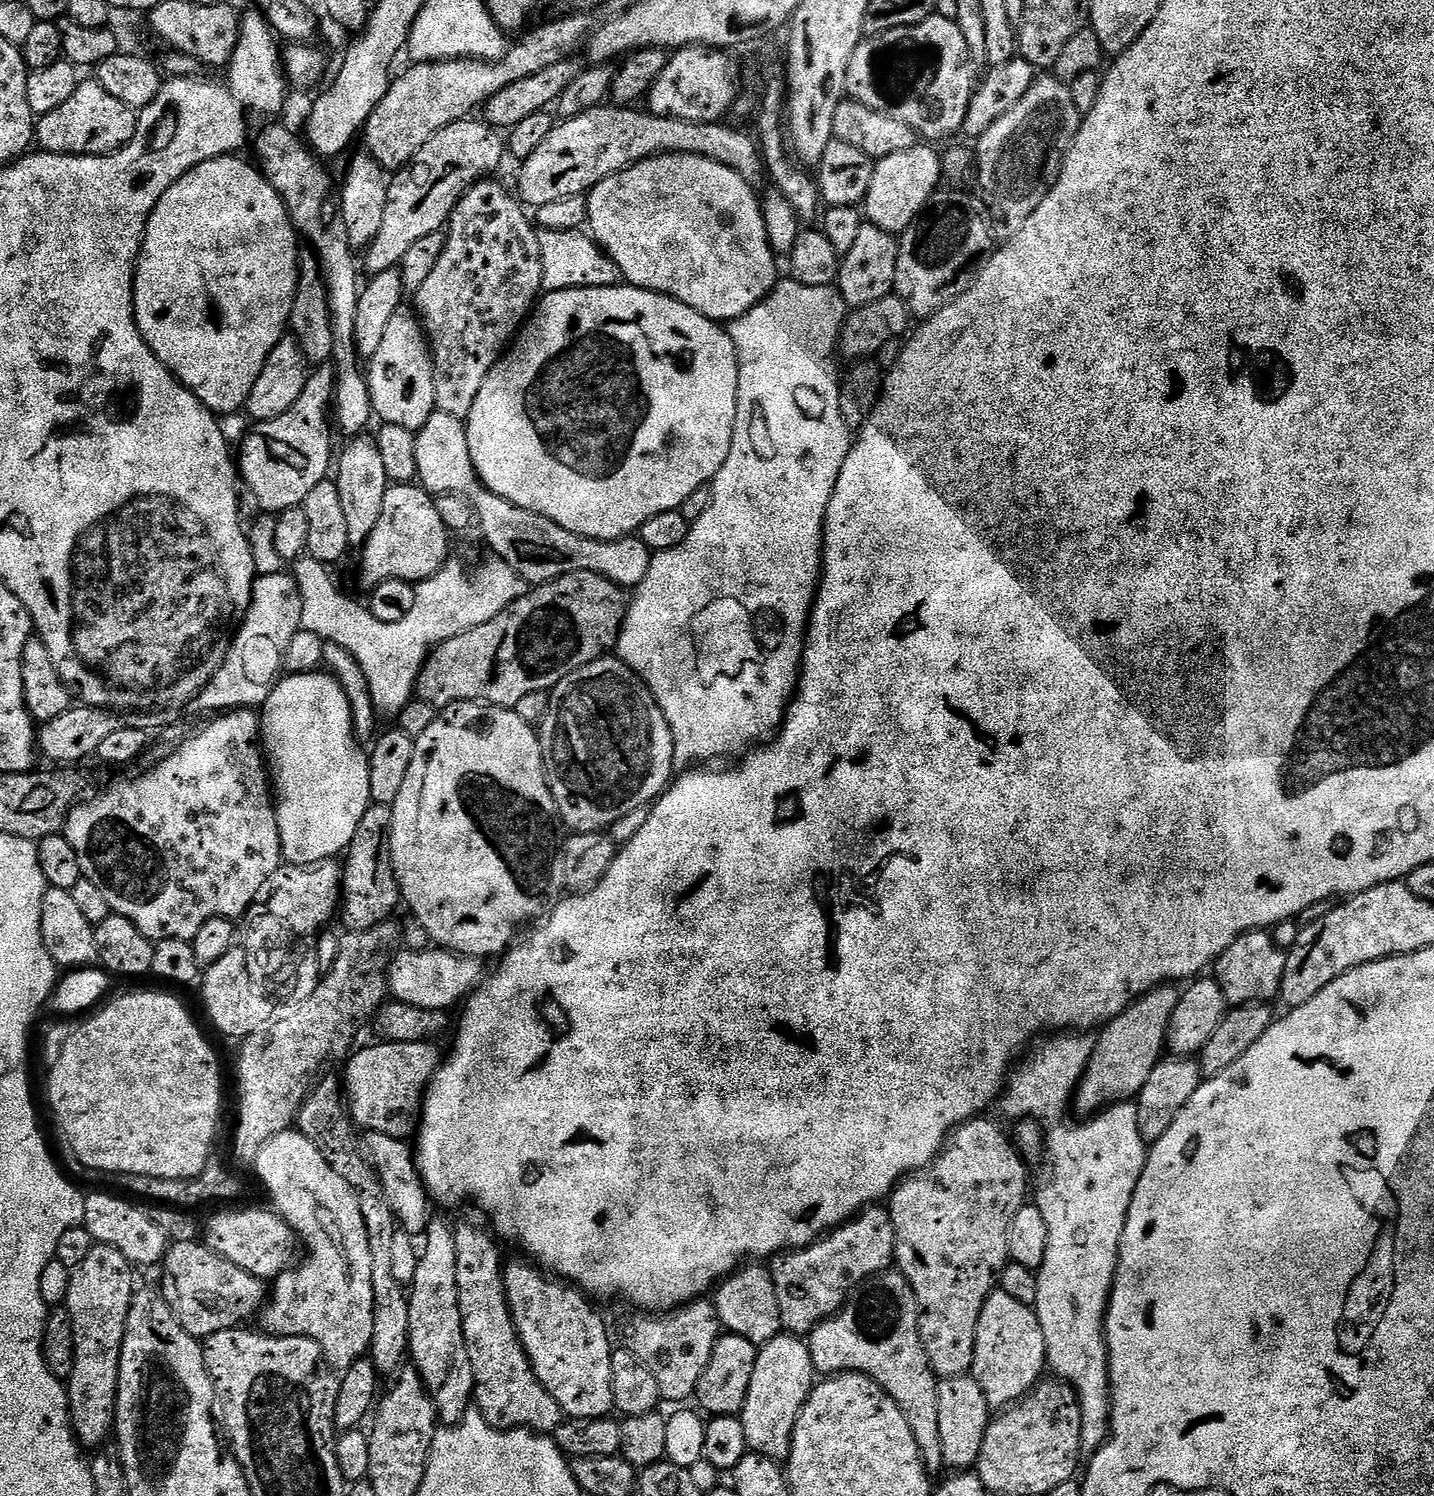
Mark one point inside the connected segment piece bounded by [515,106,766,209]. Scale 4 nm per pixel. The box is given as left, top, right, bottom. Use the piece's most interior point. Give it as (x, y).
(583, 150)

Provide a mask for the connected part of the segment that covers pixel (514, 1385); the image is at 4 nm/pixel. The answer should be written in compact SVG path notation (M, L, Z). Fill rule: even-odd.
M472 1206L469 1208L472 1209L470 1209L460 1221L455 1221L452 1237L456 1243L456 1253L458 1254L456 1273L458 1274L458 1302L460 1303L460 1309L462 1310L462 1330L464 1331L464 1337L466 1338L466 1346L468 1347L468 1353L470 1354L470 1366L474 1370L474 1382L476 1383L476 1390L474 1393L475 1411L480 1412L482 1418L486 1418L486 1422L495 1428L502 1428L505 1430L509 1428L526 1428L541 1434L555 1433L557 1426L564 1423L566 1417L564 1411L562 1411L558 1406L558 1402L554 1402L554 1398L550 1398L550 1394L546 1394L542 1382L538 1382L538 1378L534 1374L534 1370L528 1361L528 1355L524 1353L524 1347L520 1341L520 1336L516 1333L516 1327L512 1321L512 1312L508 1309L508 1295L504 1292L504 1270L502 1267L502 1259L500 1260L499 1248L501 1245L498 1243L497 1237L494 1235L490 1227L488 1217L480 1211L479 1207Z

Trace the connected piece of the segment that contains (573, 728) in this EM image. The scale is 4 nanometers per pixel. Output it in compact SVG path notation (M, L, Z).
M605 658L590 662L570 674L566 674L566 678L562 678L562 682L554 685L550 690L548 709L538 725L538 735L542 758L544 759L544 773L548 779L556 809L563 827L572 832L602 832L611 829L612 824L618 822L618 818L630 814L630 810L638 810L638 806L643 804L651 805L674 779L672 766L674 762L674 738L670 734L670 726L666 722L658 702L652 697L650 690L637 672L630 670L630 666L626 666L618 658Z

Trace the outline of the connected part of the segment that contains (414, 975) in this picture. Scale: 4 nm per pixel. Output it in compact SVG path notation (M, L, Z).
M429 946L421 952L399 952L391 957L387 970L389 993L403 1004L422 1006L422 1010L452 1010L456 1003L467 1001L486 975L483 959L457 955L439 946Z

